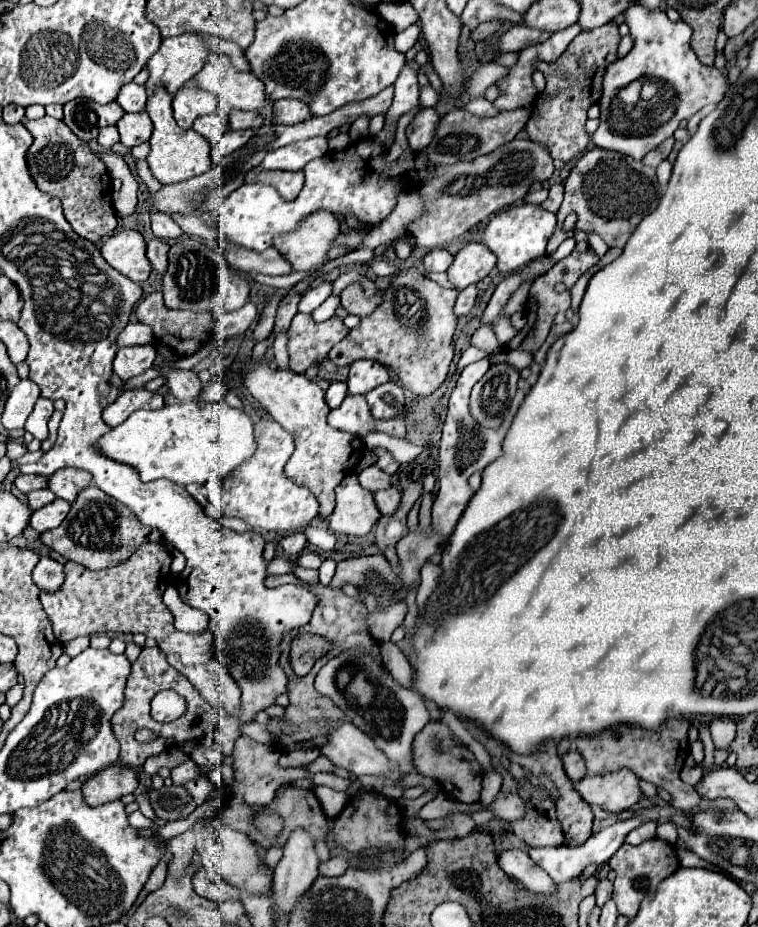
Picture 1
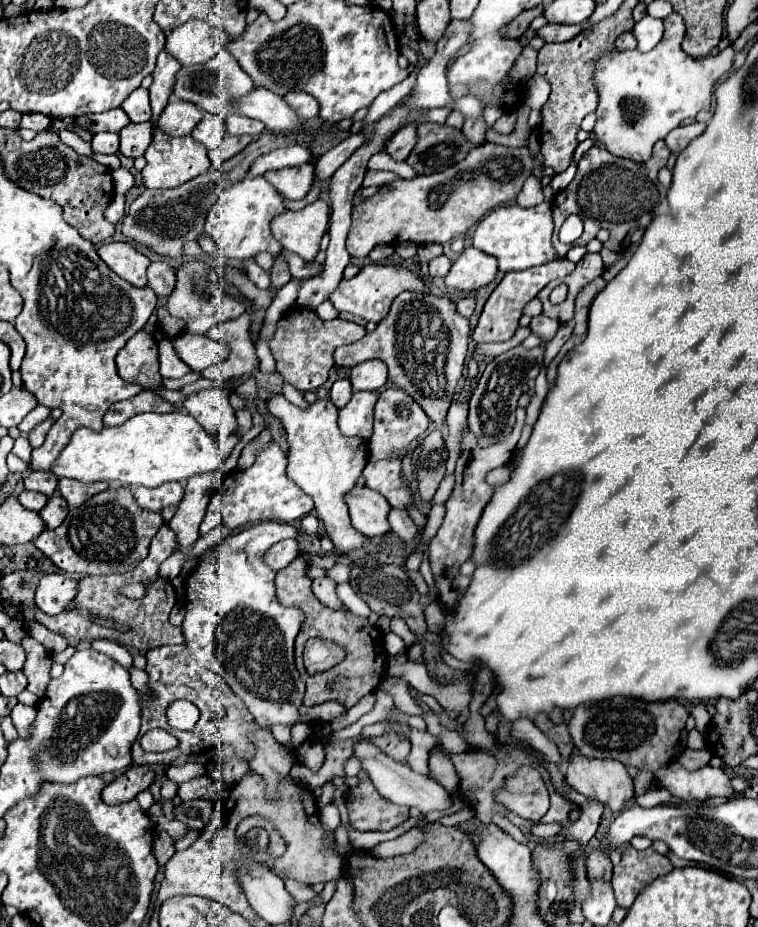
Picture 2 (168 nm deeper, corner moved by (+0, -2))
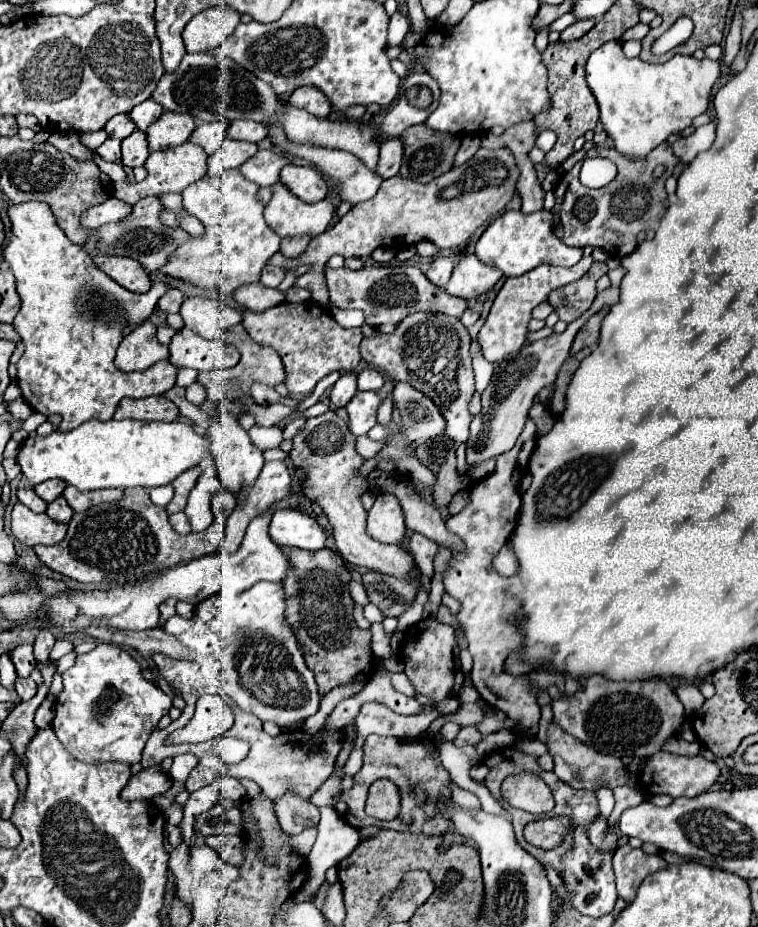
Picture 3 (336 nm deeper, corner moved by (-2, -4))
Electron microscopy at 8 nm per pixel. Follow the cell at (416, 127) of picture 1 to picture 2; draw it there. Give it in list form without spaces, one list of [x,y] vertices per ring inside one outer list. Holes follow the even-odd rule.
[[[410,123],[390,137],[384,151],[396,161],[404,161],[410,155],[410,151],[414,149],[414,143],[416,143],[416,125]]]

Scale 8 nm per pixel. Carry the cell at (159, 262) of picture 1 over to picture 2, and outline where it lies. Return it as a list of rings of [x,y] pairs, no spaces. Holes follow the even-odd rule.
[[[156,261],[148,269],[148,285],[156,291],[160,297],[168,297],[176,285],[176,275],[164,261]]]

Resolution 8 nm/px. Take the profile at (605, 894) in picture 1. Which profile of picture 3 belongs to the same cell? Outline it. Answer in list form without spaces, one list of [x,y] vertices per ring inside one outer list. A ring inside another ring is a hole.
[[[598,817],[598,819],[590,825],[590,829],[588,829],[588,839],[590,839],[592,845],[596,845],[596,849],[600,849],[602,853],[606,853],[606,851],[614,853],[614,851],[616,851],[616,833],[608,831],[604,817]]]

